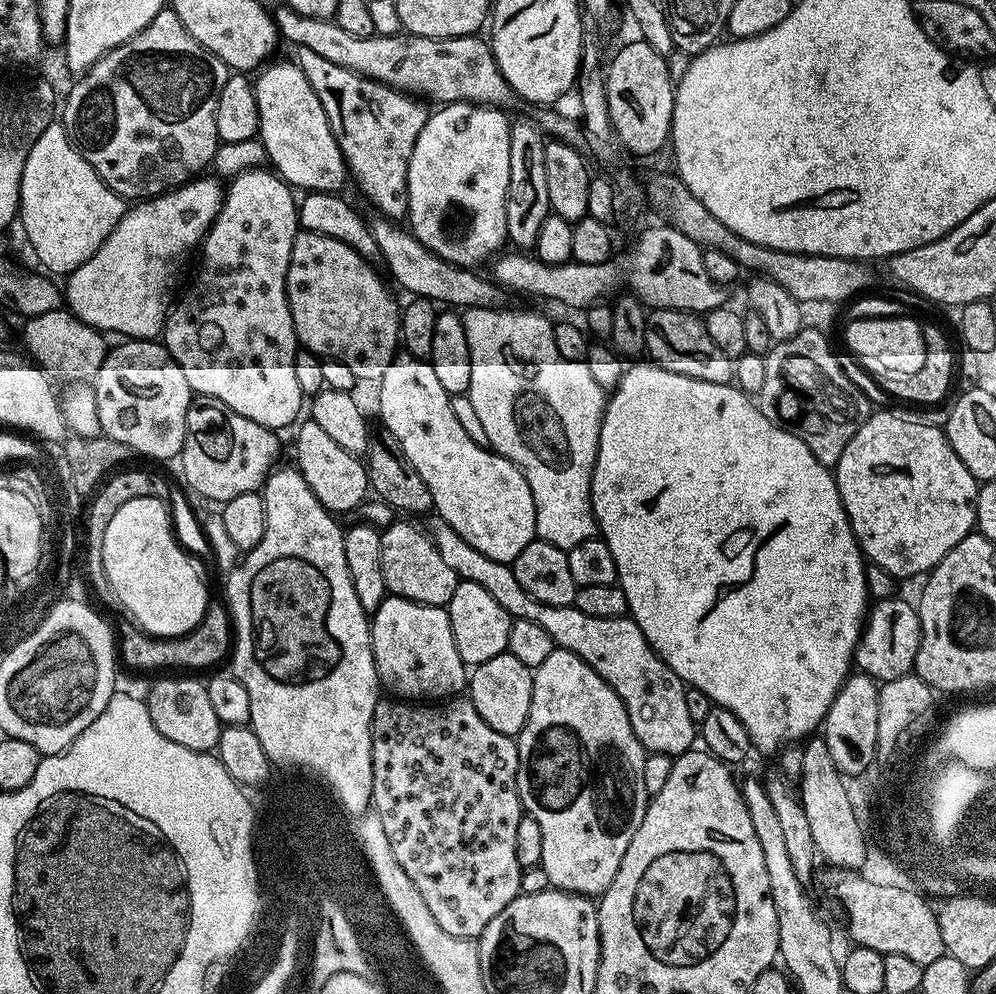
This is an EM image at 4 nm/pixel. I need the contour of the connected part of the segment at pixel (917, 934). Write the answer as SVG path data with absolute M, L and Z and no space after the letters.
M835 866L827 870L829 872L824 876L824 884L828 887L829 894L840 903L840 908L848 919L848 936L853 945L878 950L885 956L903 954L922 965L945 955L942 930L936 921L936 912L915 887L883 887L878 886L875 879L863 880L861 873L856 870Z

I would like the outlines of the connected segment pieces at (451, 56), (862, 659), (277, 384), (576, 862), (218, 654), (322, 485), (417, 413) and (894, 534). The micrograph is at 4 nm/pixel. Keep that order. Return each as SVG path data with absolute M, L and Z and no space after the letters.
M281 6L275 9L274 19L276 30L281 37L284 36L292 43L306 50L314 50L321 58L330 58L338 66L346 66L346 70L354 70L360 76L382 82L391 88L397 88L399 92L407 92L410 96L427 98L429 101L437 100L437 105L446 104L482 104L489 108L508 110L512 103L517 103L518 97L512 88L502 78L502 74L496 69L496 59L492 53L492 45L487 39L479 40L479 35L455 36L449 40L431 40L425 36L413 36L401 34L398 36L378 36L370 38L354 38L354 34L342 30L332 20L322 18L306 18L298 14L293 8Z
M898 599L878 600L871 605L864 631L860 633L860 641L856 644L855 667L877 682L902 678L916 667L920 645L920 613L913 605L911 608L906 601Z
M267 167L251 168L249 172L231 177L229 184L232 185L227 185L222 206L218 210L210 230L199 245L200 265L196 268L196 277L193 278L192 285L185 290L184 297L181 300L179 297L171 305L168 318L164 321L162 343L172 355L172 360L182 370L182 374L186 374L186 382L190 382L195 395L218 398L218 402L226 402L226 406L230 406L230 410L242 414L242 418L250 418L254 422L258 422L258 426L266 426L273 430L288 427L291 429L297 423L296 415L299 414L300 407L303 404L305 407L306 404L304 391L298 386L298 377L294 374L298 341L286 294L286 274L290 266L290 254L294 250L294 238L298 231L298 200L293 189L285 184L275 171L269 170Z
M553 647L550 658L542 662L542 666L534 669L532 674L532 701L524 729L517 740L490 728L488 723L478 714L478 710L468 698L448 698L443 702L405 702L400 698L377 699L372 715L372 804L375 815L379 816L386 834L390 838L390 850L394 850L394 858L402 870L406 870L406 878L414 882L414 890L422 894L422 902L430 914L434 914L434 922L446 930L446 934L454 934L463 940L475 941L486 930L490 918L502 911L514 895L514 838L518 838L518 822L523 811L538 822L542 829L542 858L540 864L549 875L551 887L562 892L576 892L580 896L599 897L614 882L614 874L618 874L618 866L622 866L622 858L626 854L626 846L630 846L630 838L642 826L642 818L648 809L650 799L646 790L646 778L642 778L642 766L646 753L634 726L630 726L630 718L626 714L626 706L622 698L608 683L597 674L582 658L578 658L570 650Z
M213 599L209 603L204 617L185 636L151 636L131 619L124 618L120 628L118 624L118 656L128 668L136 672L152 672L155 668L164 670L192 670L188 668L212 668L229 659L234 644L234 625L223 599Z
M308 418L305 419L305 424L302 424L295 429L297 432L294 464L300 469L302 478L306 478L306 486L310 486L314 498L318 498L318 502L322 502L322 506L326 506L328 512L333 514L355 513L370 496L368 469L365 461L361 457L350 454L350 450L342 450L338 442L332 441L318 427L318 422Z
M397 355L395 360L386 366L386 374L378 382L380 388L380 420L383 427L398 438L398 446L402 446L402 454L418 470L422 482L432 495L432 506L435 515L441 516L474 550L482 550L486 558L494 558L498 562L511 565L512 561L526 550L526 546L537 539L536 507L534 494L530 494L530 486L524 477L524 471L505 456L500 456L491 448L474 442L466 430L462 430L458 418L454 418L452 397L442 390L431 363L427 359Z
M873 411L854 438L850 438L850 446L842 450L842 458L834 466L834 475L861 552L895 578L923 577L977 527L977 478L966 470L962 458L954 454L943 427L907 420L896 412Z

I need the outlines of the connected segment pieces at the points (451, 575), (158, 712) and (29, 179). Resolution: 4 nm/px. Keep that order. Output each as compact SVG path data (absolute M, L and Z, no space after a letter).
M393 519L392 523L380 533L382 538L382 578L386 578L386 586L393 596L401 596L419 604L443 608L448 605L450 598L454 598L454 590L458 583L457 574L454 570L450 570L450 566L446 566L446 561L438 552L438 546L432 541L431 535L425 529L423 532L418 525L411 524L408 520L411 519Z
M188 674L165 676L168 677L158 681L146 695L150 722L154 722L154 726L158 726L158 734L166 734L170 742L178 742L178 746L186 746L186 750L211 753L220 741L222 725L211 706L207 683L203 679L191 680Z
M45 123L44 129L32 144L26 162L20 170L20 207L18 209L18 224L24 227L24 236L32 247L34 255L40 259L45 273L67 274L78 270L86 258L90 258L106 242L106 238L118 226L126 211L126 201L123 196L114 194L108 188L108 183L96 173L94 166L82 158L82 154L70 142L63 123Z

